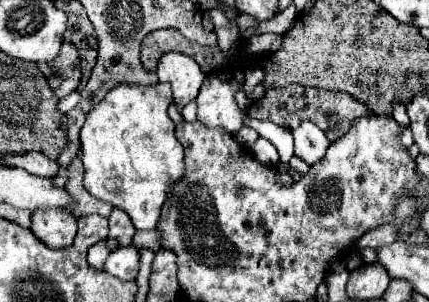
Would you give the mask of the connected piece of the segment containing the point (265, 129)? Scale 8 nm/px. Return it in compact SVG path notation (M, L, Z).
M250 116L244 118L244 124L254 128L262 138L270 140L276 148L278 148L278 154L280 154L280 162L282 164L288 164L288 160L292 158L294 154L294 146L292 146L292 133L286 128L276 126L272 122L260 122L260 120L254 120Z

